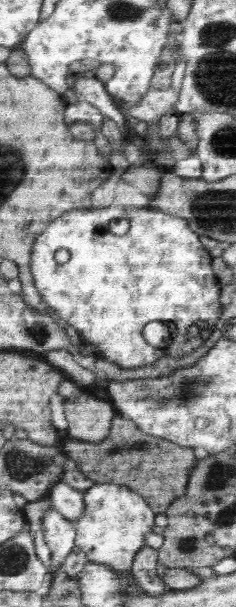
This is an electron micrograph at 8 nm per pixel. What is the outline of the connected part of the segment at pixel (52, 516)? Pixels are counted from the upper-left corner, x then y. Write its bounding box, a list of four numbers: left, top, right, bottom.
[39,507,76,591]

